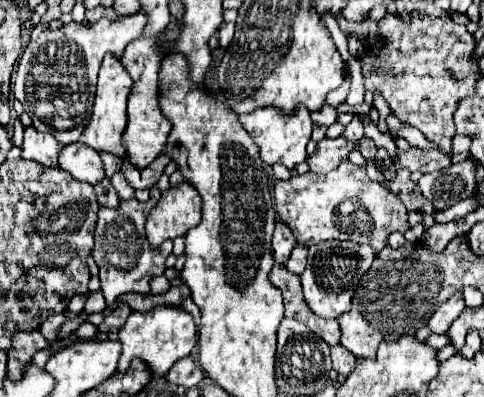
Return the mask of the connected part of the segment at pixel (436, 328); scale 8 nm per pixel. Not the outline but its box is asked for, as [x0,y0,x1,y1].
[427,292,465,334]

